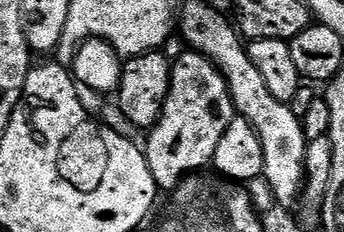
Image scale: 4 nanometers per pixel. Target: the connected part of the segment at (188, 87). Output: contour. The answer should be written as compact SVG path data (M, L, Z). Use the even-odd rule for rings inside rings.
M184 50L180 57L175 57L168 101L159 122L147 133L148 148L146 144L143 149L157 189L177 188L185 176L207 169L204 167L212 164L218 142L222 134L226 134L233 118L232 95L216 65L202 53L191 50Z

